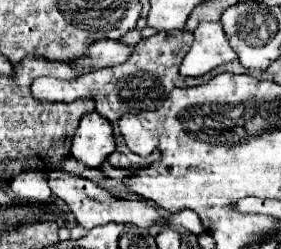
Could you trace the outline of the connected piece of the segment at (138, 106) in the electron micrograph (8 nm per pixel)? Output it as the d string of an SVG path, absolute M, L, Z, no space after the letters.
M166 38L166 44L162 42L162 70L158 66L158 54L154 52L154 42L150 46L150 40L144 40L138 44L138 52L134 52L124 64L110 66L110 68L100 68L90 74L84 74L76 80L56 80L56 78L38 78L32 84L32 96L40 102L74 102L78 98L94 98L96 102L96 112L102 114L104 118L110 120L114 126L114 136L116 136L116 150L108 156L108 162L116 168L126 168L126 170L136 170L150 166L152 162L160 160L158 154L150 154L148 158L137 158L137 154L128 150L126 142L122 142L120 130L118 130L118 120L128 114L128 112L142 112L142 110L154 110L162 104L166 94L174 88L184 88L184 86L194 86L194 78L184 78L178 74L178 60L182 60L182 52L176 46L174 40Z

